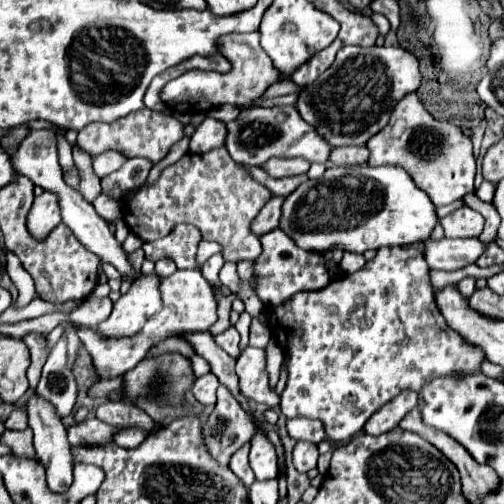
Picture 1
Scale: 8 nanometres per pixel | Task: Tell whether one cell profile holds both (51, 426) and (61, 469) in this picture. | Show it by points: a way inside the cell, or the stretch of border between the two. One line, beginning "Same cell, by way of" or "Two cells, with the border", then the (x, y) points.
Same cell, by way of (57, 448)

